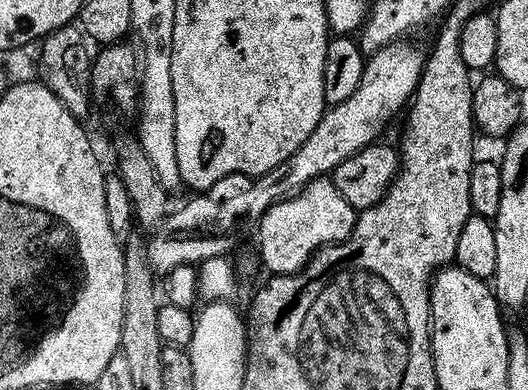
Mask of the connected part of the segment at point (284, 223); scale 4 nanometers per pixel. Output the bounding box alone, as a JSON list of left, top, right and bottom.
[256,179,357,276]

